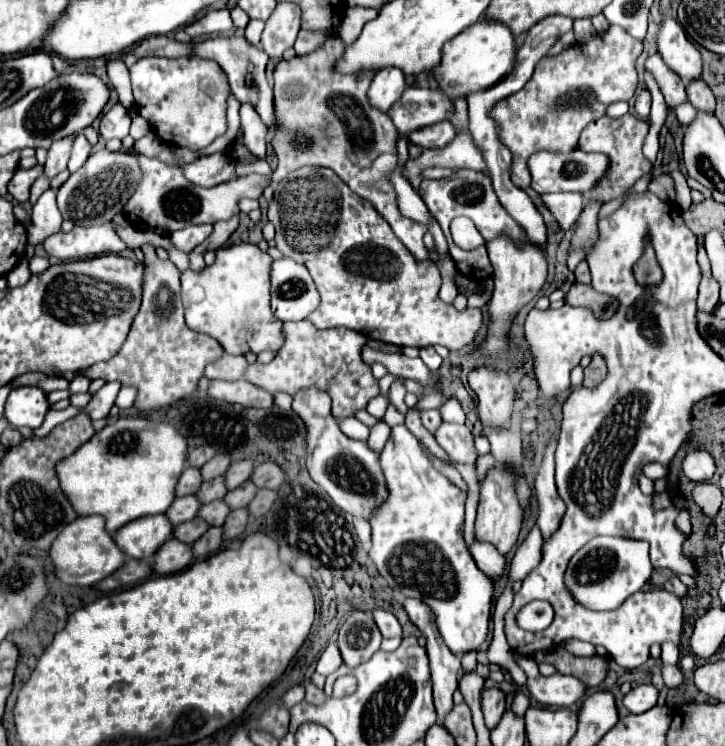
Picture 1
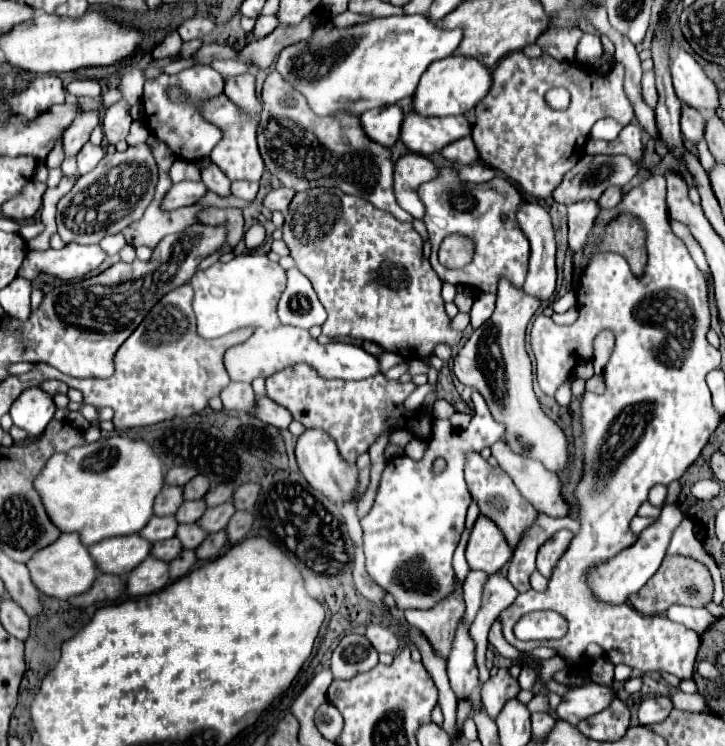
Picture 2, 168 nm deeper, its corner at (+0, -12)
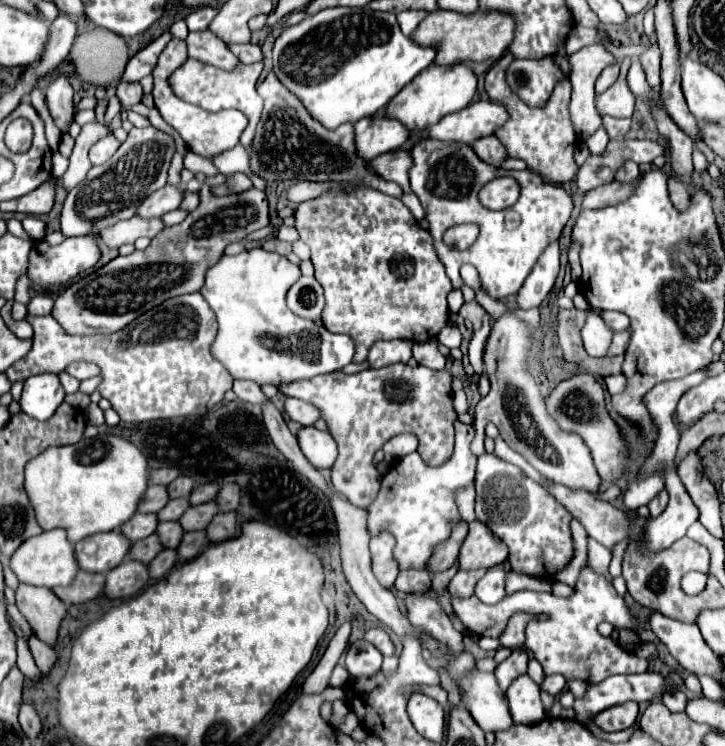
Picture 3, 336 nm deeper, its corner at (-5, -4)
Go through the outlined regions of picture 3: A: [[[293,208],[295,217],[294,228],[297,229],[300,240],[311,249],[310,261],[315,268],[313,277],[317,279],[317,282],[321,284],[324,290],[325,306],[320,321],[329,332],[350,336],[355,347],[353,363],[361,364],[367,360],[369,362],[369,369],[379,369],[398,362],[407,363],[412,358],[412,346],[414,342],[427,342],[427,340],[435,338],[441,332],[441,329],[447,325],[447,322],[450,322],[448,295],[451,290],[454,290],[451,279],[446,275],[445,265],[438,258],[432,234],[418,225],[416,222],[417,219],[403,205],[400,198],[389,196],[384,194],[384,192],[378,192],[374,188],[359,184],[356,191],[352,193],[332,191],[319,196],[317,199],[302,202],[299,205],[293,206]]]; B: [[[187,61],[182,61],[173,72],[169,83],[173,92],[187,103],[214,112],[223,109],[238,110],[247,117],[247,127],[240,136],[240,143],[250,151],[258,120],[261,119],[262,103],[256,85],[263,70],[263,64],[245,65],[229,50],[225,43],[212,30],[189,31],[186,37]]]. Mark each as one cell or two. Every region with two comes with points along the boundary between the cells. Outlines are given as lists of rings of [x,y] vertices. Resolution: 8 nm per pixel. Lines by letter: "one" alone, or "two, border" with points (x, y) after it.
A: two, border (413, 342), (409, 339), (399, 338), (390, 340), (379, 339), (368, 349), (366, 359)
B: two, border (188, 57), (224, 69), (232, 68), (239, 63)

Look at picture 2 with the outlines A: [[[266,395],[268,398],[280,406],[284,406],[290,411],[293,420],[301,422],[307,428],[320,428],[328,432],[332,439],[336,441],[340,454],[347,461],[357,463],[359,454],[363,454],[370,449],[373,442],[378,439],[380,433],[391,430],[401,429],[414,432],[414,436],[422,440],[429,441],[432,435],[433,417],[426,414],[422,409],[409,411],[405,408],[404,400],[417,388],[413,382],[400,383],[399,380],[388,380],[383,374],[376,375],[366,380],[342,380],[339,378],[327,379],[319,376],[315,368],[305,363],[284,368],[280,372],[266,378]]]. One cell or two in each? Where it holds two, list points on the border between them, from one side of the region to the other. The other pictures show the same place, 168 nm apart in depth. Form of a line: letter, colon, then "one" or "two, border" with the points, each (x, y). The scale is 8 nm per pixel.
A: one

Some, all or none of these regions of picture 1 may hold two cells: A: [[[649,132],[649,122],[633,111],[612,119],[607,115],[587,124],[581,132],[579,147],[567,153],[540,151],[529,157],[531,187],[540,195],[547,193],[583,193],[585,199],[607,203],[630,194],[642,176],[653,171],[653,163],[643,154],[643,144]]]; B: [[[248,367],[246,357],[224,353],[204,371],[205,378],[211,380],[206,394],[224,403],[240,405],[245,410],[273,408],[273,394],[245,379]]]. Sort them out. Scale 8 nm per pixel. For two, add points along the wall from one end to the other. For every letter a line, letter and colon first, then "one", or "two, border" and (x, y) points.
A: two, border (578, 147), (585, 151), (603, 153), (608, 158), (607, 171), (596, 185), (583, 193)
B: two, border (244, 378), (241, 377), (235, 380), (213, 379), (211, 381)

